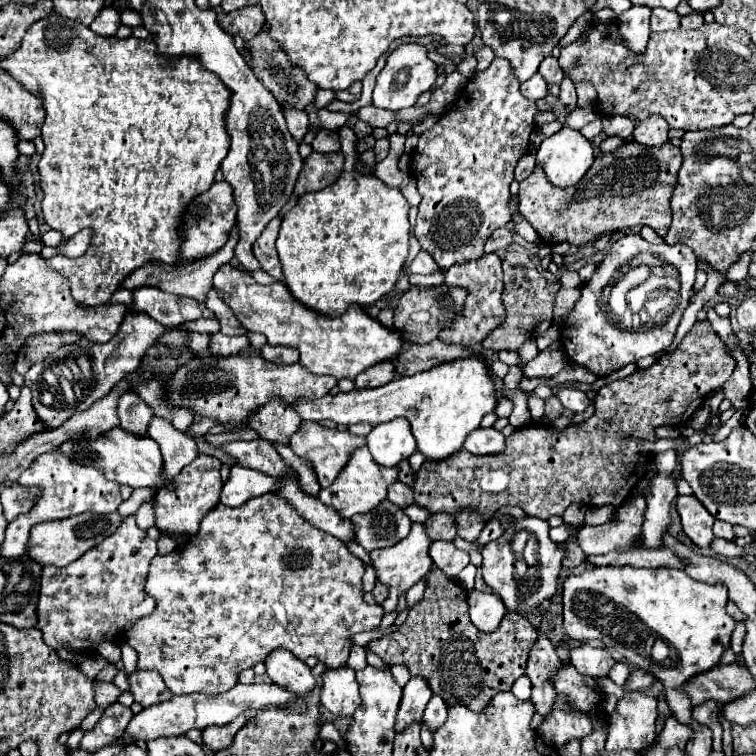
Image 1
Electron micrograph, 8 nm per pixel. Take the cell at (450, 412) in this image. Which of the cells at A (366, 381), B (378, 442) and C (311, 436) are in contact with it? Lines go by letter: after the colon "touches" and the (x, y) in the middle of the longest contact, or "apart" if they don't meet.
A: touches (375, 386)
B: touches (408, 424)
C: touches (310, 420)

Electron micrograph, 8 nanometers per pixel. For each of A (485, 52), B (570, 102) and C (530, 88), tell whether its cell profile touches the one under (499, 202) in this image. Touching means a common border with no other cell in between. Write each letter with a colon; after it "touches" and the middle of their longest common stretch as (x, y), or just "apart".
A: touches (486, 67)
B: apart
C: touches (524, 95)

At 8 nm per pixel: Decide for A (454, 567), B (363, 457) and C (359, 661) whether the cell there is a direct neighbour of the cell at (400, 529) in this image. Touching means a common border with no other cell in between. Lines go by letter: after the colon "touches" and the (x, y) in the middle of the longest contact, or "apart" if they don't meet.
A: apart
B: touches (369, 510)
C: apart

